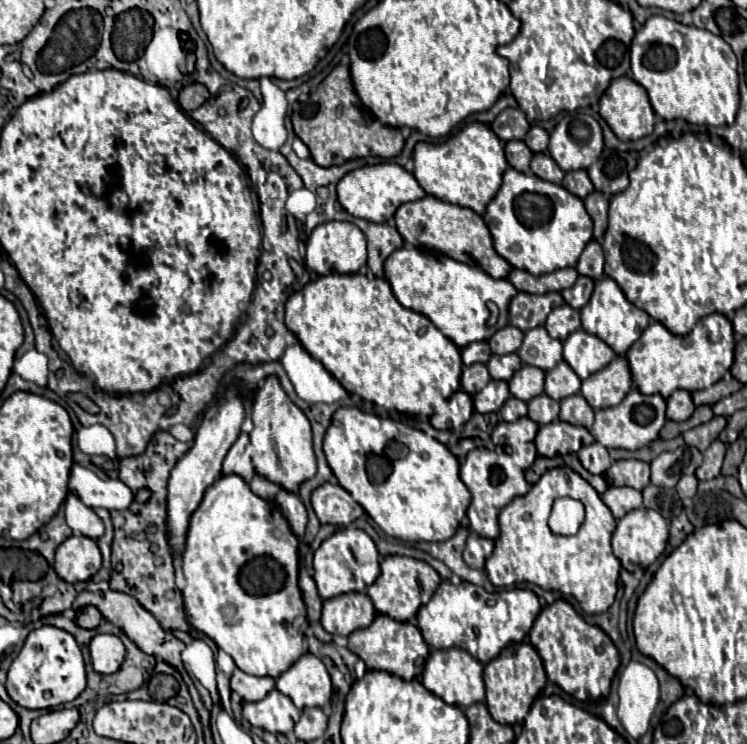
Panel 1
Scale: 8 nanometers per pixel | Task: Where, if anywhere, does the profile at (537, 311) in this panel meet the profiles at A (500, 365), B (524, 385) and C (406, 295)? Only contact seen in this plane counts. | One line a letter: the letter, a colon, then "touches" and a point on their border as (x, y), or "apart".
A: apart
B: apart
C: touches (508, 306)

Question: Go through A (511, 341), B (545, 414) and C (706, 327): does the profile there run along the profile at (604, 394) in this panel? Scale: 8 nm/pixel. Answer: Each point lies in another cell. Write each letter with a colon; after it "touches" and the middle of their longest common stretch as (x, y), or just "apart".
A: apart
B: apart
C: touches (629, 371)

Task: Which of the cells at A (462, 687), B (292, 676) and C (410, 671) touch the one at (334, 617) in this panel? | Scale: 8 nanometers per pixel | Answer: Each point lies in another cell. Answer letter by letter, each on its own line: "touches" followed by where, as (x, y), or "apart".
A: apart
B: apart
C: touches (363, 627)

